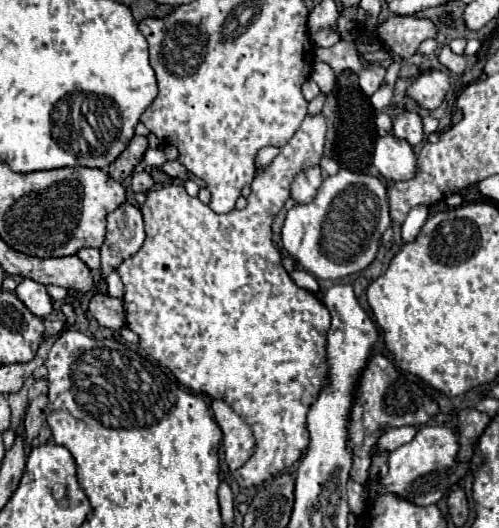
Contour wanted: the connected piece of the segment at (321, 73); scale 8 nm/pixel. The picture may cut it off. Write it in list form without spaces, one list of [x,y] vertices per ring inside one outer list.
[[[330,64],[314,66],[310,78],[318,84],[318,88],[320,88],[320,92],[322,92],[324,96],[330,96],[330,94],[334,92],[334,86],[336,86],[336,74],[334,74],[334,70],[330,68]]]

